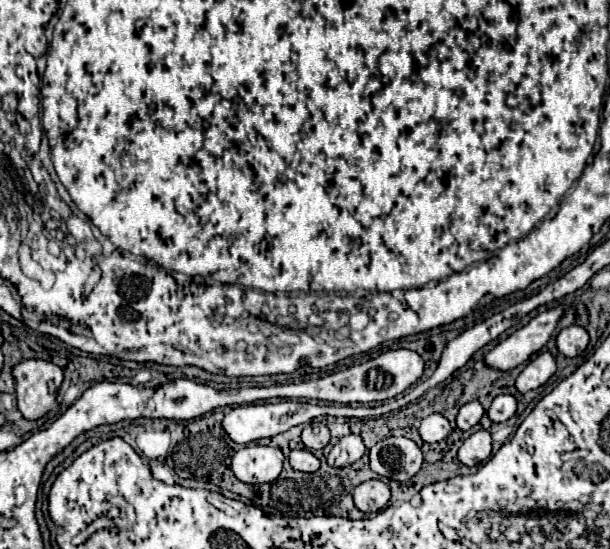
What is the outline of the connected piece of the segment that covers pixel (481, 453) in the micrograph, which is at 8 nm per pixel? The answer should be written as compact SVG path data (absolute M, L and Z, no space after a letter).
M478 430L474 432L468 440L464 440L464 444L460 446L458 450L458 458L462 464L466 466L476 466L476 464L482 464L490 452L492 452L492 446L490 446L490 434L486 430Z

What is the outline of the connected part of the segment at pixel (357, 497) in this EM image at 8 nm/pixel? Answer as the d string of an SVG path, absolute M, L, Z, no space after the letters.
M366 480L352 490L352 496L358 510L366 514L374 514L388 504L390 488L382 480Z

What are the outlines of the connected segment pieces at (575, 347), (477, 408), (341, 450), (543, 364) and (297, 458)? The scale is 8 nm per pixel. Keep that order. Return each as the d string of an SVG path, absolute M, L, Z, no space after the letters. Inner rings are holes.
M576 324L562 328L558 338L556 338L556 346L564 356L574 358L574 356L582 354L584 348L588 346L588 332L582 326L576 326Z
M472 400L460 408L460 412L456 416L456 424L460 430L470 430L472 426L476 426L480 422L482 414L484 414L482 404L478 400Z
M348 434L344 438L338 440L338 444L330 450L328 454L328 464L334 468L342 468L348 464L354 464L356 460L362 458L362 454L366 452L364 442L358 434Z
M540 352L520 372L520 376L516 378L516 388L522 394L528 392L528 390L534 390L534 388L542 386L554 372L556 372L556 362L554 362L552 354L550 352Z
M292 450L290 456L290 466L294 470L300 470L300 472L316 472L320 468L320 460L310 452L310 450Z

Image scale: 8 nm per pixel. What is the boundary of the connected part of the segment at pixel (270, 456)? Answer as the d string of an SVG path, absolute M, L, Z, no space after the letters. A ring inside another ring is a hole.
M244 446L232 456L232 472L238 480L246 484L272 482L282 472L282 450L272 446Z

